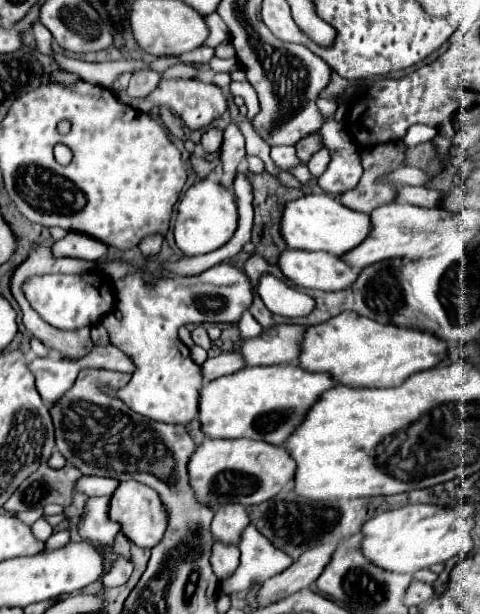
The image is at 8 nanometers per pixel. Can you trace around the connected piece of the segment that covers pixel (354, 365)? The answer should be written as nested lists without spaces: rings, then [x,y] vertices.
[[[353,311],[305,329],[297,363],[305,371],[327,373],[345,387],[397,387],[409,375],[439,365],[447,355],[447,343],[405,327],[381,325]]]

